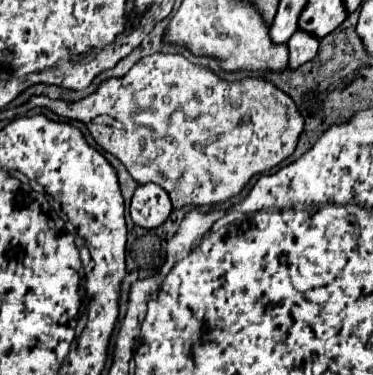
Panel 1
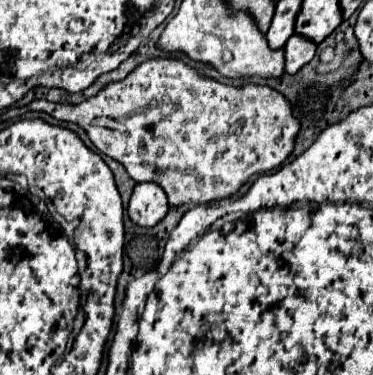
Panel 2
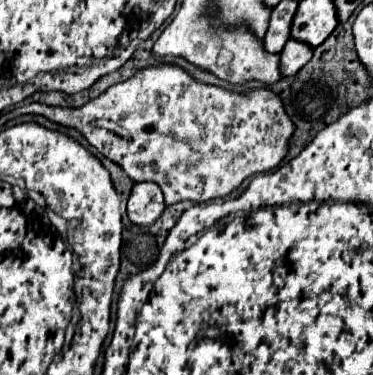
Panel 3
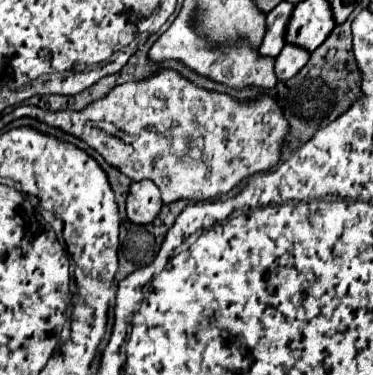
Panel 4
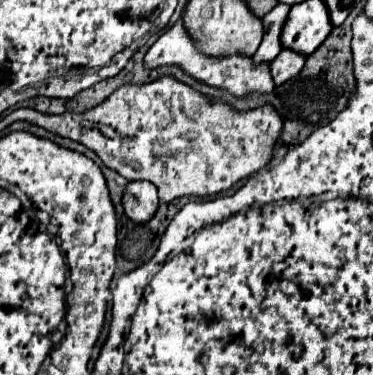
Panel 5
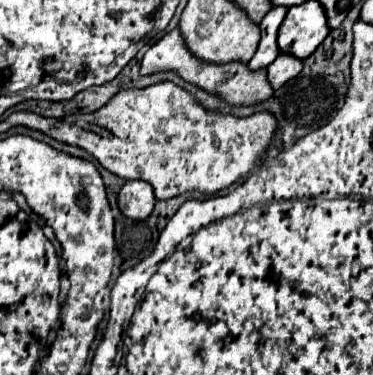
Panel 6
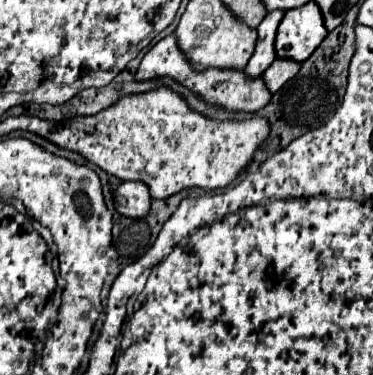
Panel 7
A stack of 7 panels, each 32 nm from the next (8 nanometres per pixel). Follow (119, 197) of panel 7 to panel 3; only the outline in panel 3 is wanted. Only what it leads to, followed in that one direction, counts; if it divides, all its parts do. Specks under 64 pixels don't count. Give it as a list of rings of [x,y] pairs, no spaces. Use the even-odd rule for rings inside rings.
[[[138,182],[128,198],[128,218],[138,226],[152,226],[164,214],[166,202],[158,184]]]

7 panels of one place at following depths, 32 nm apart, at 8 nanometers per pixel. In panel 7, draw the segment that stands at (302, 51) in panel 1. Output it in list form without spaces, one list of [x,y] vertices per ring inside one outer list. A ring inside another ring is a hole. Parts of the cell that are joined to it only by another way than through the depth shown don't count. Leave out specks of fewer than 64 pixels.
[[[276,58],[272,62],[272,66],[264,72],[264,82],[268,84],[270,92],[276,92],[276,90],[282,88],[282,84],[286,80],[296,76],[298,70],[300,70],[300,62],[290,60],[290,58]]]

